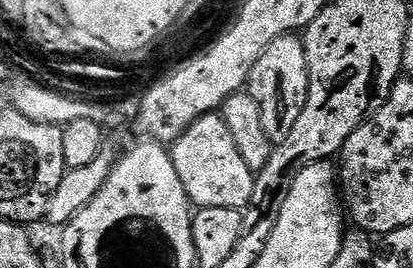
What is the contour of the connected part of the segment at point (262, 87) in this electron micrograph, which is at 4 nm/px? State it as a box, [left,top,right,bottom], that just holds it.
[247,33,309,142]

